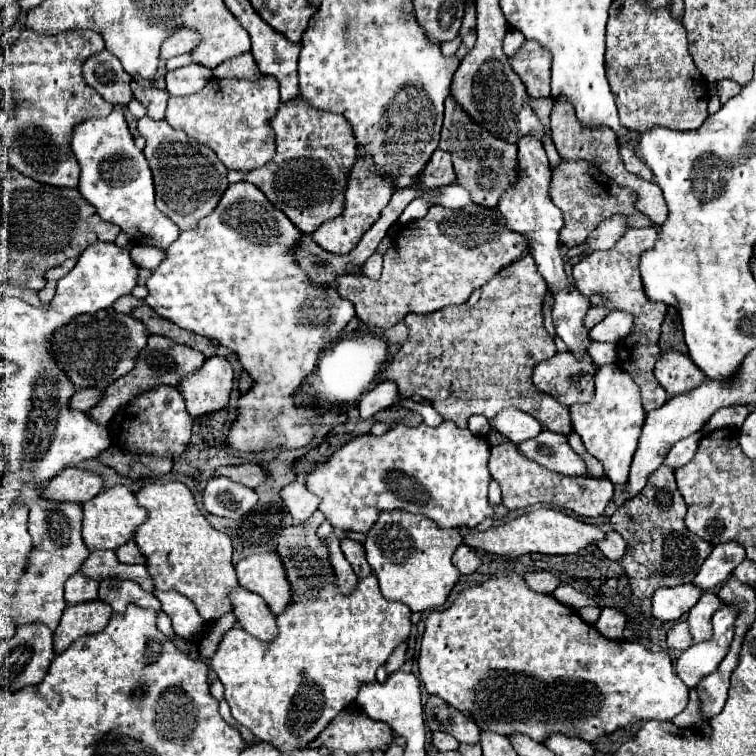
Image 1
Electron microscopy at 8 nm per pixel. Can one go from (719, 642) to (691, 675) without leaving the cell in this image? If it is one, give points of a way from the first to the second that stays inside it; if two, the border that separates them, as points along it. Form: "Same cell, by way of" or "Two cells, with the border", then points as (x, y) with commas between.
Same cell, by way of (723, 649)

